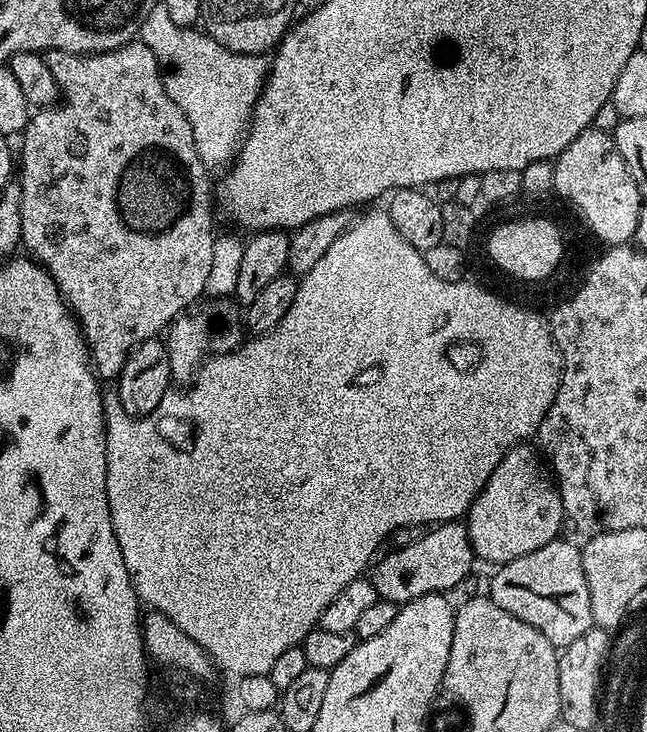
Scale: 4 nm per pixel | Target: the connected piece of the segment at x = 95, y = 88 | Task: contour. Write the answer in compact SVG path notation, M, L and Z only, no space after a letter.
M138 38L109 52L95 52L89 56L50 50L43 53L54 82L58 82L62 102L51 108L42 108L31 113L28 125L24 127L24 153L18 156L18 183L21 188L23 247L28 247L27 255L40 264L54 278L60 293L68 301L73 316L80 324L80 333L88 344L88 354L92 357L93 369L101 381L115 381L120 375L126 358L142 342L159 337L178 316L183 316L193 307L199 296L205 295L206 278L210 278L210 266L214 263L214 242L217 233L212 232L212 200L214 204L214 184L208 181L210 170L198 158L198 146L194 142L194 130L186 122L186 114L178 110L174 98L166 94L164 74L160 71L154 50Z

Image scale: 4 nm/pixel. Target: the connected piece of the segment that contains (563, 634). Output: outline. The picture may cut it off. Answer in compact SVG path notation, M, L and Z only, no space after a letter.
M564 539L551 540L530 554L522 554L522 558L499 565L486 589L494 606L502 606L506 614L514 614L514 618L526 622L526 626L534 626L557 650L570 646L570 642L594 626L580 548Z

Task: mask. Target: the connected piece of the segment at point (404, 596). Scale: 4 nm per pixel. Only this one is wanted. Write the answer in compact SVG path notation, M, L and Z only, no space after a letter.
M441 522L429 527L424 536L418 538L418 542L410 542L410 546L392 548L382 556L371 565L372 586L379 599L389 600L397 606L414 598L422 598L422 594L451 593L451 588L458 587L467 578L468 571L472 568L472 560L474 561L468 531L460 522Z

